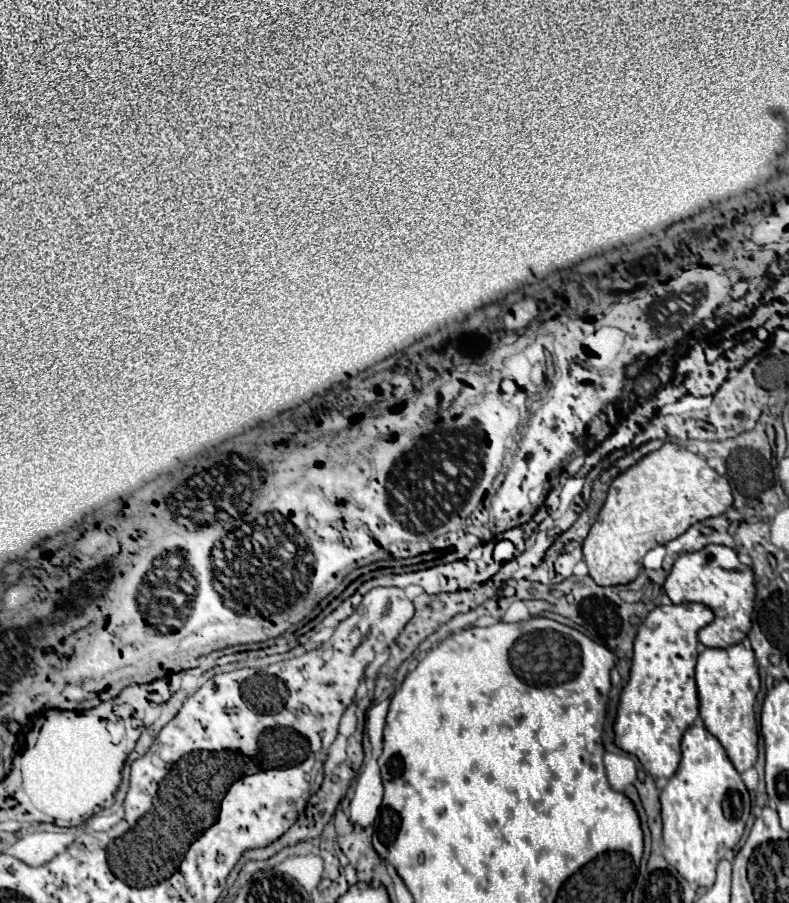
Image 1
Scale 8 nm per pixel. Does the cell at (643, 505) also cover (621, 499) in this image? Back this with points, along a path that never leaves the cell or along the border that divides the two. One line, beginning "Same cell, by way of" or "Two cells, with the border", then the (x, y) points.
Same cell, by way of (632, 499)

